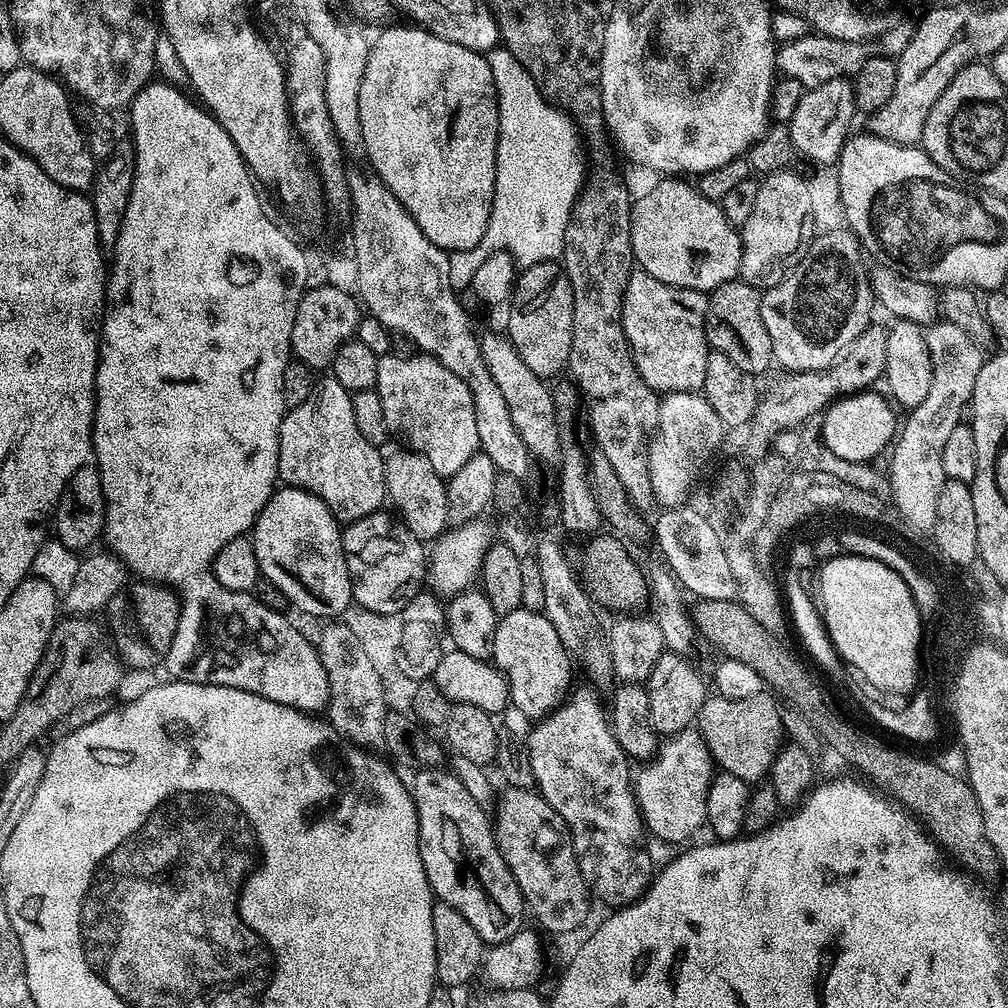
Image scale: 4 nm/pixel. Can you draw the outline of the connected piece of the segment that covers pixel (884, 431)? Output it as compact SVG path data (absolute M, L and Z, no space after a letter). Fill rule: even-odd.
M876 390L853 392L851 396L833 400L822 413L824 420L821 434L824 435L826 446L846 462L862 463L874 459L878 453L893 443L898 432L897 409L887 399L885 400L876 393Z

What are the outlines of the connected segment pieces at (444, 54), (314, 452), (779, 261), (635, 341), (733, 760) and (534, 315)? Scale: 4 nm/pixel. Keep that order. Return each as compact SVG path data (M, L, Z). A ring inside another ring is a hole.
M419 26L408 27L412 28L388 28L380 37L375 37L372 40L370 58L366 62L366 74L362 74L362 88L358 90L358 118L362 122L362 138L364 139L362 152L363 155L368 155L368 160L372 163L369 164L371 171L382 178L382 182L388 187L390 194L394 194L394 198L398 198L398 202L402 202L402 206L408 211L410 218L414 218L414 222L418 224L418 230L422 230L422 234L426 234L426 238L430 238L430 242L434 242L434 246L443 248L449 254L465 252L474 246L478 246L478 242L482 242L482 234L486 234L486 222L490 222L490 206L494 198L494 174L496 173L496 151L498 150L498 110L500 109L500 103L496 97L496 87L494 86L494 74L490 70L485 53L466 50L466 46L458 46L458 42L446 42L446 38L438 38Z
M327 378L315 385L310 394L310 398L306 398L306 402L299 404L297 408L288 408L284 414L284 421L280 427L280 449L278 450L278 470L280 471L279 479L283 481L289 488L301 488L310 494L314 494L318 498L322 498L322 502L326 502L326 506L336 515L337 521L351 522L366 518L372 512L381 511L382 505L386 500L386 489L384 486L384 462L385 457L380 456L381 449L375 444L366 442L366 438L362 438L362 433L358 431L358 422L354 422L354 406L352 405L353 393L348 392L335 378Z
M791 167L779 168L760 180L754 211L738 228L742 242L739 279L761 290L772 288L784 279L790 268L788 259L801 251L800 239L812 216L812 188L798 173L792 171Z
M634 270L626 282L626 294L622 302L622 326L626 330L628 345L632 347L632 357L636 363L636 369L641 378L646 382L646 386L657 394L667 394L670 392L700 392L706 382L706 358L710 351L706 330L704 329L704 319L708 313L708 296L698 290L689 288L679 288L678 286L666 286L666 282L658 282L658 278L650 278L642 270Z
M768 690L758 692L750 698L728 698L712 694L705 699L702 710L696 716L695 727L706 742L719 771L734 774L746 782L763 781L771 773L772 757L777 747L776 731L780 728L780 708L776 705L775 699L777 700L777 697Z
M547 260L523 269L517 275L506 311L506 336L526 366L541 378L556 376L560 371L563 373L568 367L574 334L574 290L570 290L570 278L563 267Z

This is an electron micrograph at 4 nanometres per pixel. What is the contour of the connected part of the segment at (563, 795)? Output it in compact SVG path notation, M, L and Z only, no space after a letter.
M577 687L570 698L531 725L532 733L528 736L526 755L532 767L535 791L540 793L543 800L550 802L554 810L558 810L558 814L572 831L572 845L576 851L578 866L582 870L582 878L588 883L591 895L617 909L633 904L643 896L652 883L654 867L652 868L651 854L644 849L646 829L644 821L640 819L640 807L636 804L634 780L630 772L628 776L629 761L622 746L618 746L614 738L605 701L604 704L600 701L600 692L595 687L589 687Z

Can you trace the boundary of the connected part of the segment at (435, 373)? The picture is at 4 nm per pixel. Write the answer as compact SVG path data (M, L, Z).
M415 355L381 356L374 391L382 402L389 433L401 436L411 451L424 456L437 474L447 478L458 474L481 451L474 398L470 386L442 366L442 362L429 355Z

